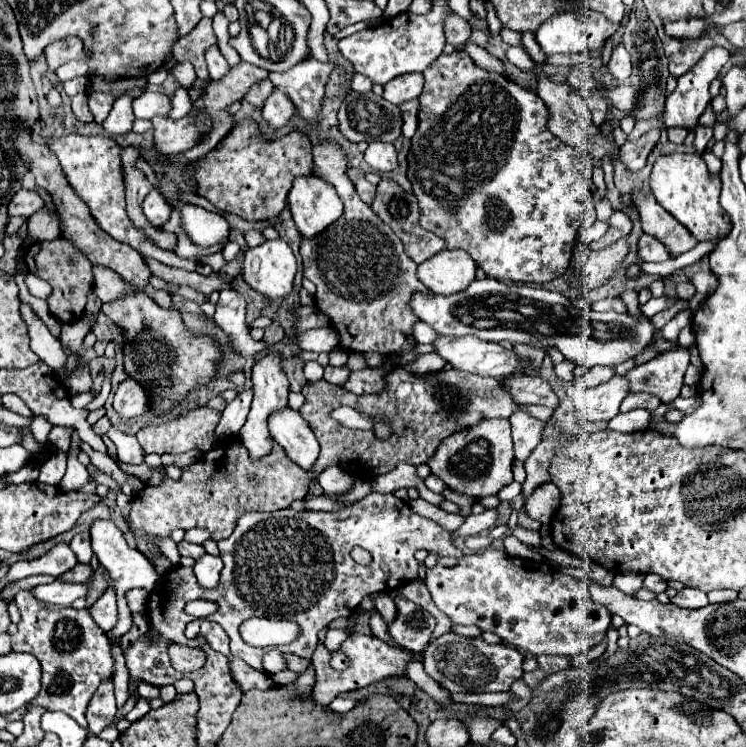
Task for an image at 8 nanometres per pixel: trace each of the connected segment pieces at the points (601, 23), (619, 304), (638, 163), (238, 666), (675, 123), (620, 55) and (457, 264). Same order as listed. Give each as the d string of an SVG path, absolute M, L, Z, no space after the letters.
M583 7L579 13L565 13L555 15L553 19L545 21L539 31L535 33L537 43L545 55L553 53L589 53L591 59L601 57L603 43L609 35L613 35L617 29L617 23L605 19L601 13L595 13L591 7Z
M607 297L607 299L601 299L601 301L595 301L593 303L593 309L595 311L615 311L615 313L625 313L625 303L619 299L619 297Z
M651 129L645 135L641 135L637 141L627 141L621 147L621 163L629 169L629 171L639 171L645 167L645 159L649 155L649 151L653 149L653 145L659 139L659 129Z
M227 655L227 657L229 657L231 677L233 677L235 685L237 685L243 693L249 691L249 689L269 689L269 687L273 687L273 681L271 681L265 673L249 667L249 665L247 665L243 659L239 659L239 657L233 657L233 655Z
M713 47L685 75L681 75L677 79L677 89L673 93L669 93L669 101L665 101L665 113L663 113L665 127L695 127L697 125L697 119L701 117L701 113L705 111L705 107L711 101L709 85L713 79L719 77L719 73L727 61L729 61L729 51L723 47Z
M623 45L615 47L613 53L611 53L611 59L609 59L609 71L615 79L627 79L629 73L631 73L631 59L629 59L629 53L625 51Z
M443 249L419 265L417 277L429 291L451 295L463 291L475 279L475 269L477 265L469 253L461 249Z

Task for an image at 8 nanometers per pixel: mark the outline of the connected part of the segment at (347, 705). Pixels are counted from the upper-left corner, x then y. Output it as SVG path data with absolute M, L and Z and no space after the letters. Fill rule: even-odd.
M341 695L341 697L337 697L329 707L331 707L333 711L341 711L341 713L343 713L343 711L353 709L353 707L355 707L355 703L357 703L355 699L351 699L351 697L343 697L343 695Z

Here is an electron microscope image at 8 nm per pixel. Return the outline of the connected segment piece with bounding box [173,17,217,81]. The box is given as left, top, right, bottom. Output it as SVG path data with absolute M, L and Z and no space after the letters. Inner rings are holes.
M203 17L189 35L179 37L173 43L173 57L177 61L189 61L195 67L197 77L203 81L205 51L209 47L215 47L215 45L217 45L217 37L215 37L215 33L211 29L211 19Z

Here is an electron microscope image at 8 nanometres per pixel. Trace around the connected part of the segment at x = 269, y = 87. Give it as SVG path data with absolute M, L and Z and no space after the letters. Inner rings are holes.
M261 81L261 85L251 87L249 93L247 93L243 99L245 99L247 103L251 103L253 107L261 109L263 103L265 103L265 99L267 99L271 93L273 93L273 83L271 83L271 81Z

